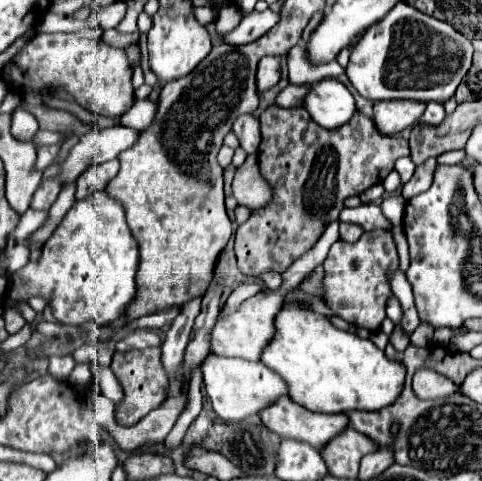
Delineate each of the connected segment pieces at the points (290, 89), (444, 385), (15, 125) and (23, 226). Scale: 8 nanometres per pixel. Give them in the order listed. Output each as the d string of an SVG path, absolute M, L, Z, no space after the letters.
M288 84L288 86L276 96L276 104L278 104L280 108L302 106L302 96L306 96L306 86L294 86L294 84Z
M420 368L412 378L412 390L420 400L438 400L442 396L450 396L450 392L454 392L454 384L450 384L446 376L438 376L438 372Z
M16 110L12 114L12 136L20 142L32 142L38 132L36 118L26 110Z
M26 210L26 212L20 216L20 222L18 222L16 230L14 230L14 238L16 238L18 242L22 242L24 238L28 238L32 232L36 232L36 230L42 226L42 222L46 220L46 216L48 216L48 212Z

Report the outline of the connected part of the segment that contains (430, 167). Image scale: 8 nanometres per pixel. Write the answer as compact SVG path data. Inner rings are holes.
M436 158L426 160L426 164L416 166L414 176L412 176L410 182L404 184L404 188L402 188L402 196L404 196L406 200L410 200L410 198L414 198L414 196L426 192L426 190L430 188L432 180L434 180L434 168L436 168Z

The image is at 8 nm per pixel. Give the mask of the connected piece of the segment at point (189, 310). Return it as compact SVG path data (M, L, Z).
M192 298L180 306L180 314L172 320L172 326L166 332L166 340L162 342L162 364L170 376L168 396L178 394L178 390L180 390L180 384L176 380L176 370L182 364L184 348L188 344L194 318L200 314L200 300L202 298Z

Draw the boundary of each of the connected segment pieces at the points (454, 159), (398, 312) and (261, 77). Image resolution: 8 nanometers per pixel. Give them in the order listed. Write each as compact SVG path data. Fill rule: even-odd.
M464 149L446 152L437 157L438 164L454 165L461 163L466 158Z
M392 296L392 298L388 298L388 304L386 304L386 316L394 322L394 324L398 324L400 322L400 318L402 318L402 308L400 308L400 302Z
M274 56L262 58L260 64L258 64L256 80L258 80L258 90L260 92L264 92L264 90L272 88L274 84L278 84L278 80L280 80L280 60L274 58Z

